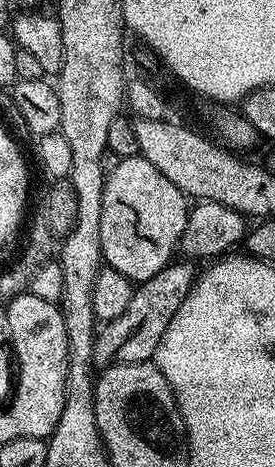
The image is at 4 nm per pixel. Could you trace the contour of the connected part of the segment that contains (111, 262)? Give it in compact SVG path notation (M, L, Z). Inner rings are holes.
M136 154L122 159L116 170L106 177L104 189L104 205L100 209L100 245L105 266L116 269L116 273L124 273L131 283L137 285L156 277L160 269L164 269L175 258L174 250L179 250L184 227L190 216L188 197L152 161Z

